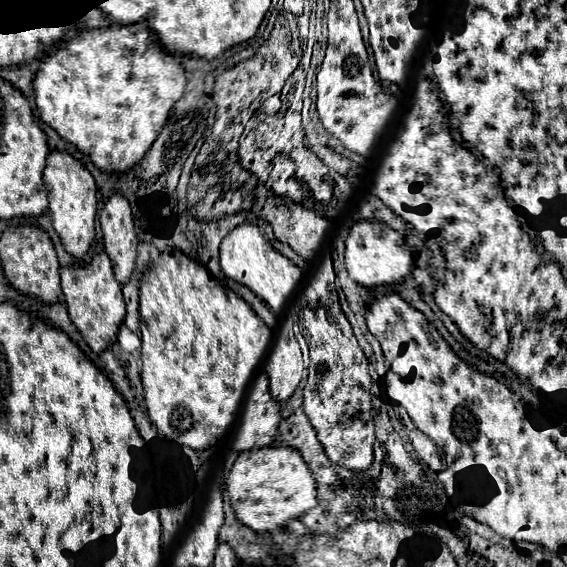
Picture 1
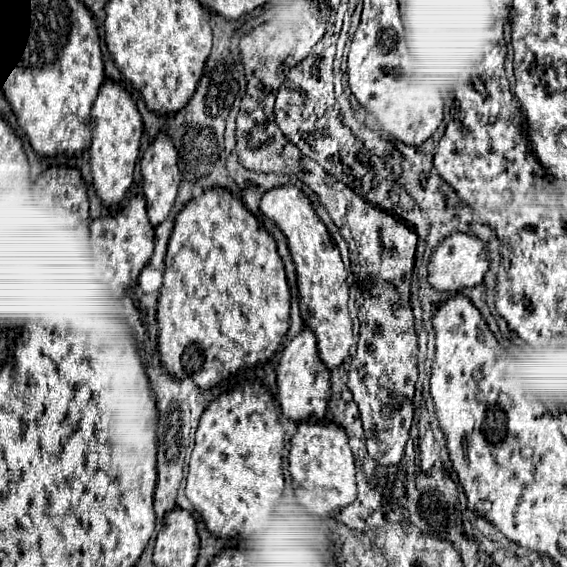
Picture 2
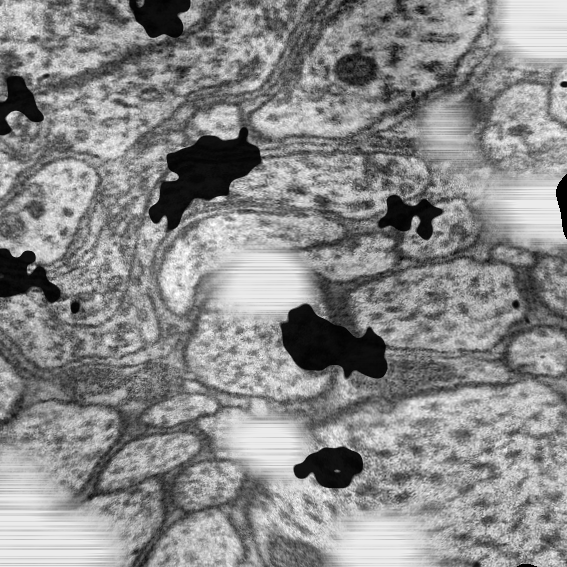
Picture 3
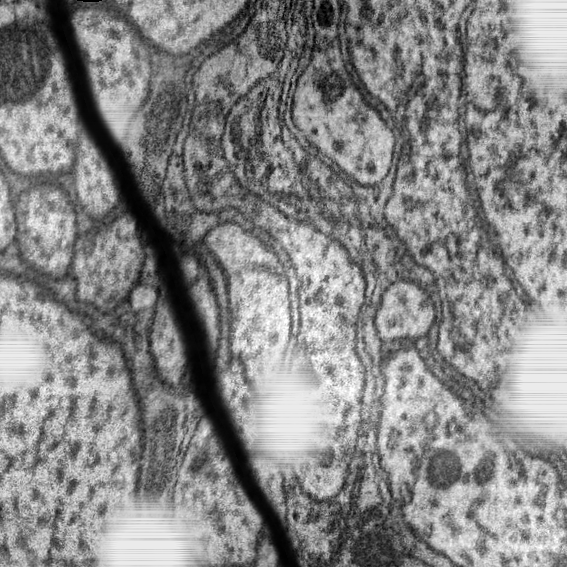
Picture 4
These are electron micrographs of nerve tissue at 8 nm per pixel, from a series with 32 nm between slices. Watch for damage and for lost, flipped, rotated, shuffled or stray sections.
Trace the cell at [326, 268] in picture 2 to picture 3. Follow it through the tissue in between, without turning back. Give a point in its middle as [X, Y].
[232, 236]

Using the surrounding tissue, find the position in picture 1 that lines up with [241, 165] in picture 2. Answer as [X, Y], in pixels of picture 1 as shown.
[194, 215]

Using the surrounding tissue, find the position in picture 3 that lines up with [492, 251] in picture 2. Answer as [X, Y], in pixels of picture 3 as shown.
[202, 103]

